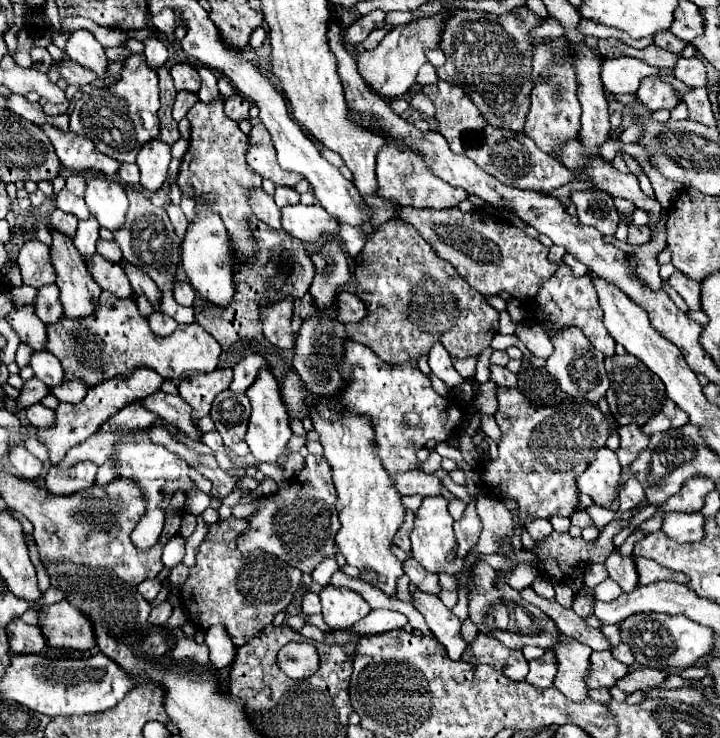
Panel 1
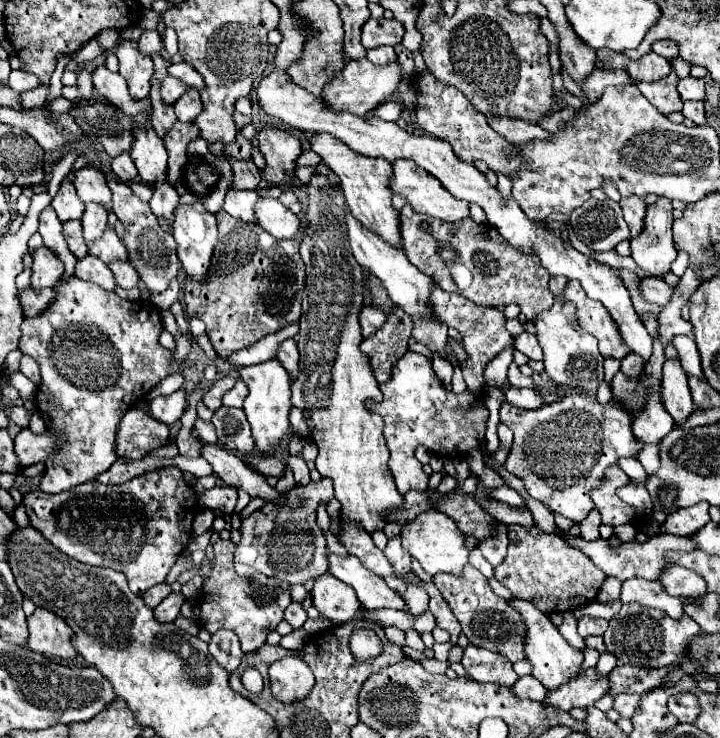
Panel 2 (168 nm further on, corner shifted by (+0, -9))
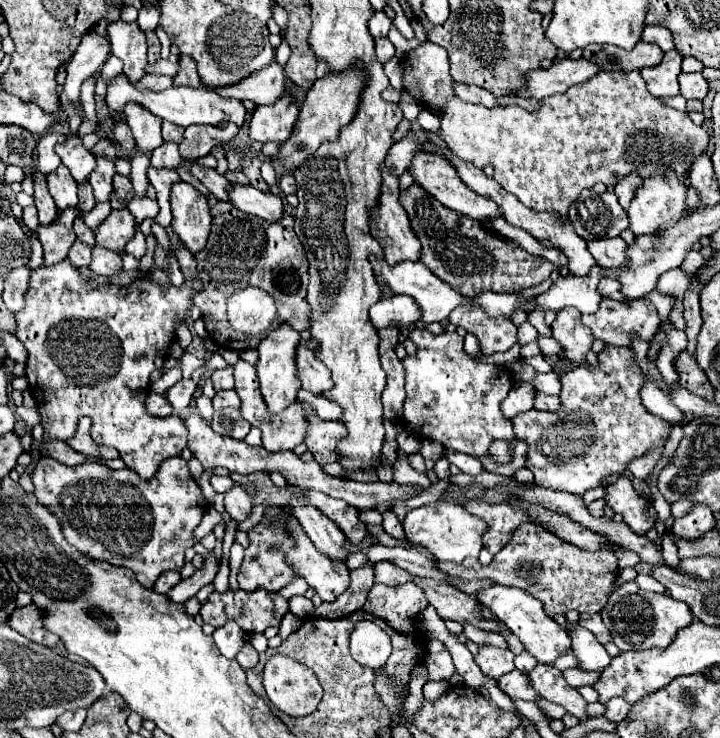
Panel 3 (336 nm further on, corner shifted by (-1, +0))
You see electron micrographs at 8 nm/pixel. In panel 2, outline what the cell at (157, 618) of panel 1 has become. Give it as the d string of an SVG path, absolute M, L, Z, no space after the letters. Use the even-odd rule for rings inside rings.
M170 593L170 595L154 609L156 619L158 619L158 621L166 621L166 623L172 623L172 621L180 615L180 607L182 607L184 601L186 601L184 593Z

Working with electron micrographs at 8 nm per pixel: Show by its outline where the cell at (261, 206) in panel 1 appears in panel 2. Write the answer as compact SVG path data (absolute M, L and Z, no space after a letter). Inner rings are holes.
M228 189L226 197L224 197L224 211L230 213L232 217L240 219L240 221L248 221L248 223L256 223L256 215L254 215L254 205L258 201L258 193L256 191L236 191L236 189Z

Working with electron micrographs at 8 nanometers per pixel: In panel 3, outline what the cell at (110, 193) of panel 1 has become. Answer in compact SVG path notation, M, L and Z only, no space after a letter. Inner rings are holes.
M71 136L65 144L59 144L57 154L77 182L87 182L89 174L97 168L95 156L83 148L83 142L79 136Z

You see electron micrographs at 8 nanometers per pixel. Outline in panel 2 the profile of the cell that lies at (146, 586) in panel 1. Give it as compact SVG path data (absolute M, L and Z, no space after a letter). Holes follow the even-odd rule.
M160 583L160 585L154 585L152 589L148 589L144 595L142 595L142 599L144 599L144 603L148 605L148 607L158 607L160 605L160 601L164 599L164 597L168 597L172 593L172 589L170 589L170 585L168 583Z

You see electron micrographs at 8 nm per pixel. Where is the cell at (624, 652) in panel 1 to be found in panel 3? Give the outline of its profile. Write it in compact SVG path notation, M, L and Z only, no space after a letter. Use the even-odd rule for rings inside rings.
M569 668L563 672L565 680L569 686L573 688L581 688L581 686L593 686L597 680L599 680L599 672L587 672L587 670L581 670L581 668Z

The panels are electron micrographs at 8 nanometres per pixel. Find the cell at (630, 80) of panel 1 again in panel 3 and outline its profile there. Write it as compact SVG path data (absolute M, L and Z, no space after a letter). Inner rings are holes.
M557 58L551 68L531 72L527 76L527 90L519 92L517 96L543 100L553 94L563 94L571 86L585 84L589 78L597 76L599 72L601 68L595 62L589 62L585 58L579 58L579 60L571 60L571 58L559 60Z

